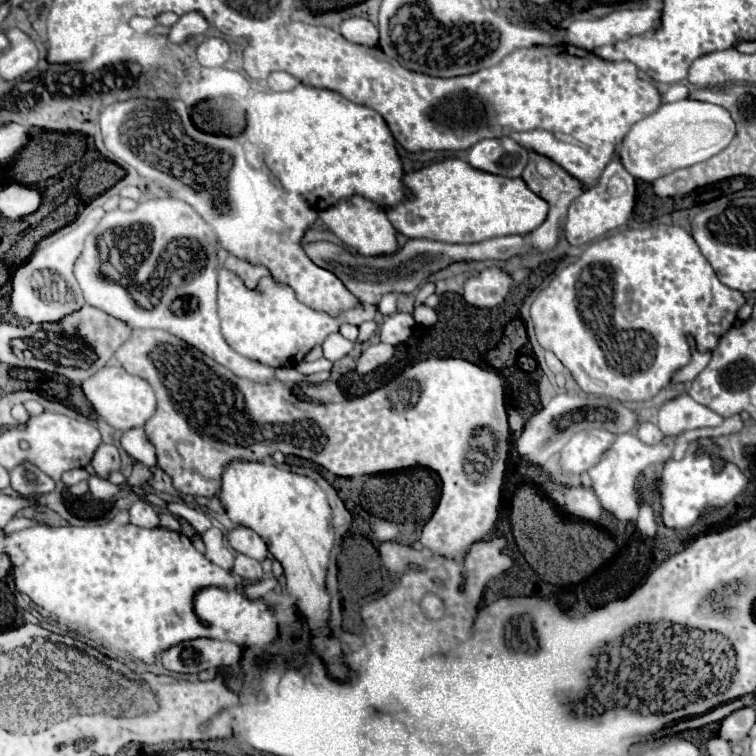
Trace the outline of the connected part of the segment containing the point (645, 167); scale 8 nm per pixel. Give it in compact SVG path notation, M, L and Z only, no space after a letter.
M685 98L679 102L667 102L657 112L639 120L635 124L635 130L629 130L629 134L623 138L617 152L621 164L633 178L653 182L679 168L689 168L693 164L709 160L711 156L725 150L733 136L735 122L723 106Z

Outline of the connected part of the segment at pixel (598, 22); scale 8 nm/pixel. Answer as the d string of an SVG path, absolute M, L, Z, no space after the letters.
M641 8L641 10L619 10L595 20L575 20L567 28L567 42L585 50L597 46L613 44L617 40L627 40L629 36L657 28L659 10Z

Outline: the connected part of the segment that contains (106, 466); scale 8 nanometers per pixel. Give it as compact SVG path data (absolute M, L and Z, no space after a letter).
M101 444L91 460L91 466L95 468L97 476L101 478L107 478L109 472L113 470L119 470L119 464L121 464L121 458L119 458L119 450L111 444Z

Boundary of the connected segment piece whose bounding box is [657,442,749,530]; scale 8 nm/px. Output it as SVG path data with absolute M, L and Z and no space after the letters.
M691 442L681 460L669 458L663 466L657 488L659 488L661 508L663 508L663 524L667 528L679 530L679 528L693 526L707 508L727 506L749 484L749 478L735 464L725 462L721 468L715 468L713 458L707 452L697 452L699 448L703 448L699 442Z

